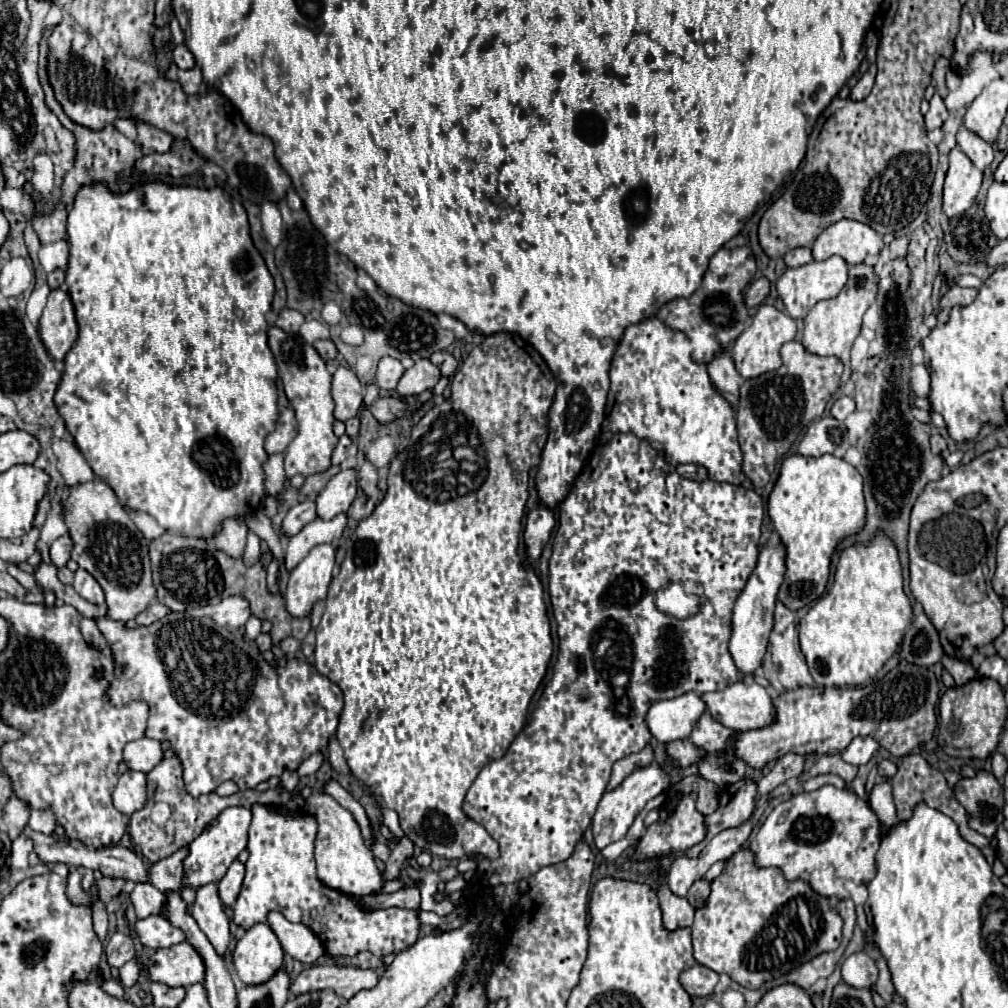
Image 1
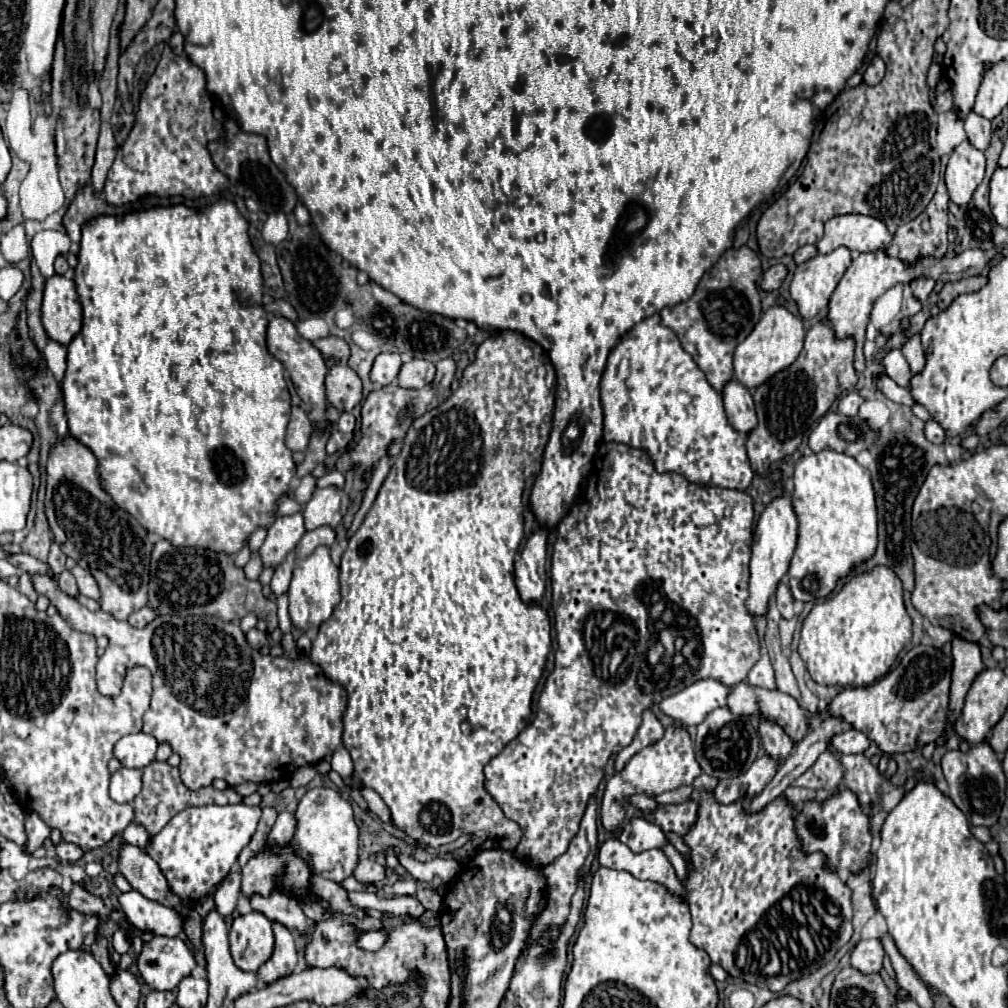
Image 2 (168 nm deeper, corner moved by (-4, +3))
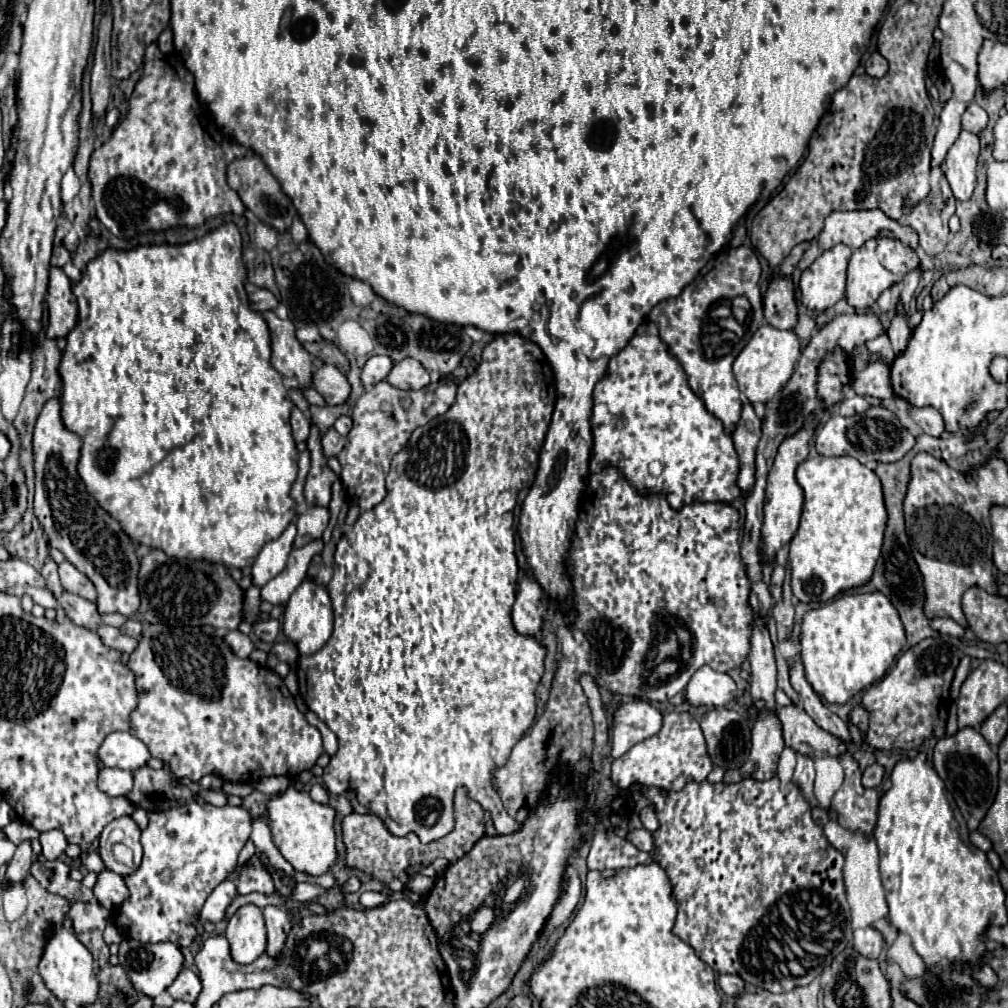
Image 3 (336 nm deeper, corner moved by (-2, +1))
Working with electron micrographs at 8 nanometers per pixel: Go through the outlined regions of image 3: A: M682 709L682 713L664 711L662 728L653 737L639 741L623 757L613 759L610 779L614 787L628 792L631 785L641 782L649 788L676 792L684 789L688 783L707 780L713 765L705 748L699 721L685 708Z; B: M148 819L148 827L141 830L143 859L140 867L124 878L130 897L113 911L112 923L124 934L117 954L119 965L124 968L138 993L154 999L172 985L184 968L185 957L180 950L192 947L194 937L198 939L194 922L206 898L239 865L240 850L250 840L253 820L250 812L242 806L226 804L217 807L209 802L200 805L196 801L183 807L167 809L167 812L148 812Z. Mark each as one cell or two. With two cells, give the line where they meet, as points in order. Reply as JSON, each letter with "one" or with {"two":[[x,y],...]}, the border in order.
{"A":"one","B":{"two":[[124,937],[131,937],[141,942],[149,943],[169,940],[181,947]]}}

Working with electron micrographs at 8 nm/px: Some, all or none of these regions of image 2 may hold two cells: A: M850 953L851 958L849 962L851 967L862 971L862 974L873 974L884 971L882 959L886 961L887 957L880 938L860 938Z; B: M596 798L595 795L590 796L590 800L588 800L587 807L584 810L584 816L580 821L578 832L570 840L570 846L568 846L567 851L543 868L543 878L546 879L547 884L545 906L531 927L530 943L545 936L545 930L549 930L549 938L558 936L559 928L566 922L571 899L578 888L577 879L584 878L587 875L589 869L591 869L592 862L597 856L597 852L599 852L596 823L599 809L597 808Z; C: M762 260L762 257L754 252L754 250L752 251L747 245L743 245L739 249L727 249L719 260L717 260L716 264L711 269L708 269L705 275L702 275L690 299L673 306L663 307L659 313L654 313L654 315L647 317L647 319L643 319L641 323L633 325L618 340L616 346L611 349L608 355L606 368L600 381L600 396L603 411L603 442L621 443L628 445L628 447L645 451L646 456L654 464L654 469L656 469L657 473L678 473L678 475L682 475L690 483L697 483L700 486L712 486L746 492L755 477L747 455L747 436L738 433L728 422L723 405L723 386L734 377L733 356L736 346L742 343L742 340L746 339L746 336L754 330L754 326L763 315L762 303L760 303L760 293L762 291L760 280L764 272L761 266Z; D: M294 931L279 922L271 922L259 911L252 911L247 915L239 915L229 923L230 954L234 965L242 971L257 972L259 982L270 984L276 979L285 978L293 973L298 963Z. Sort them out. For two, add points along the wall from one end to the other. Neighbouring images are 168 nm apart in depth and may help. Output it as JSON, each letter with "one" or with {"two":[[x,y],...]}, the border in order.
{"A":"one","B":"one","C":{"two":[[659,313],[660,322],[675,334],[705,378],[722,394]]},"D":{"two":[[272,922],[273,950],[271,955],[257,969],[257,972]]}}

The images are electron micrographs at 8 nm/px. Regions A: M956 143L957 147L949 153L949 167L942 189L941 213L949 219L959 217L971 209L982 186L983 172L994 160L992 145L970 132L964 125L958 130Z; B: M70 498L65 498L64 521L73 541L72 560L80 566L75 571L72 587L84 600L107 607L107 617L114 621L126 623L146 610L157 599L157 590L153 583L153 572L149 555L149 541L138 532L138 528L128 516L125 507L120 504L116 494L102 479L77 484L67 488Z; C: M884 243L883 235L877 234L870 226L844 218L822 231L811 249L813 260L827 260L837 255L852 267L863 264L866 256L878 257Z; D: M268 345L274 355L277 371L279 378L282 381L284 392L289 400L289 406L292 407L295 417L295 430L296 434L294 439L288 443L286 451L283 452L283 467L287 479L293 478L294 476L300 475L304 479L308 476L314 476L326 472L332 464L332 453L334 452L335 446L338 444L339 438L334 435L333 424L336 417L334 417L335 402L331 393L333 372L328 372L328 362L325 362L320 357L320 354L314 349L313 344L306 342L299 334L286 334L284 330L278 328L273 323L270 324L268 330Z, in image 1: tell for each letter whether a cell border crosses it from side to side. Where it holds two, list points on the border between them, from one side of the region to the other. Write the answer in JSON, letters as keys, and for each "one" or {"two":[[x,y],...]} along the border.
{"A":{"two":[[958,146],[971,163],[982,173]]},"B":{"two":[[79,568],[85,569],[97,581],[103,591],[105,604]]},"C":"one","D":"one"}

